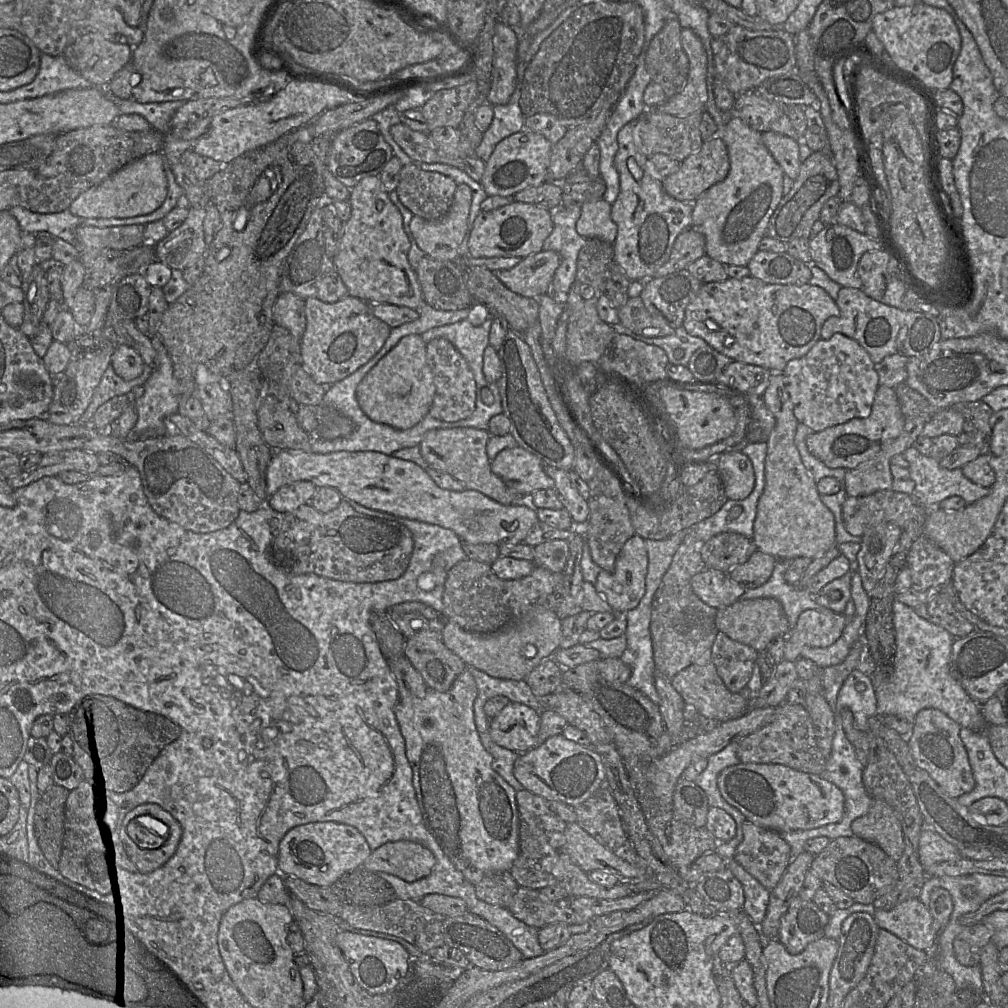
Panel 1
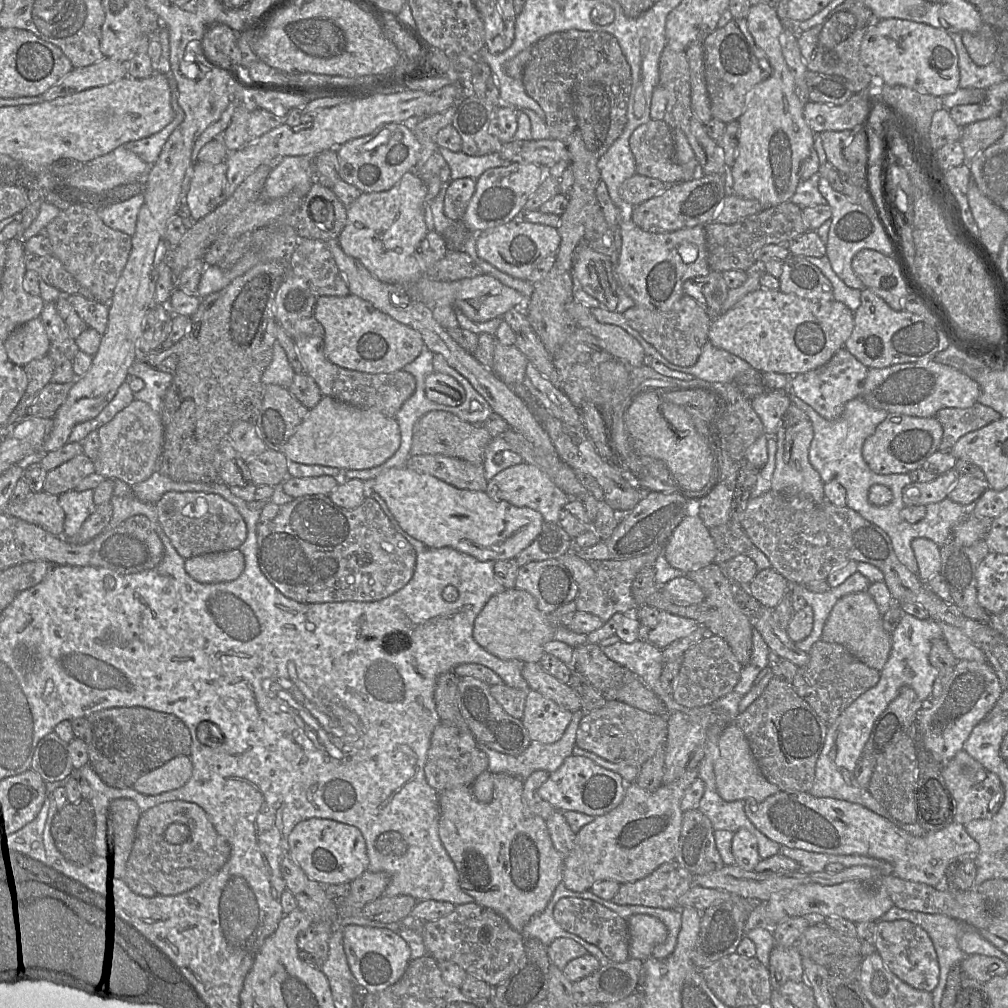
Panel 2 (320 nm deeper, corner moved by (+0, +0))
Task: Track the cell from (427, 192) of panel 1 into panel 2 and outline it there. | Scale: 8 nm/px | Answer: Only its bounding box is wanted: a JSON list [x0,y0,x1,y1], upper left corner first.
[444,179,476,221]

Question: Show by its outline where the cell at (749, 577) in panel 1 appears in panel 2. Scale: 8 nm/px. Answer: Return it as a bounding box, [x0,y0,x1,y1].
[747,567,788,609]

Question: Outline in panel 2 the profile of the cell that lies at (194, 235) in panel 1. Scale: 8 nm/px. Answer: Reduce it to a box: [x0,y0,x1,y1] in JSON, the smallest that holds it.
[184,161,227,221]

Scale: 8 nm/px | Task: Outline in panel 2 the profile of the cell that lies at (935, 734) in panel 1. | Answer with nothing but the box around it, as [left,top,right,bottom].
[942,749,1005,825]

